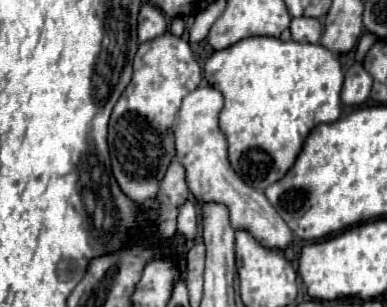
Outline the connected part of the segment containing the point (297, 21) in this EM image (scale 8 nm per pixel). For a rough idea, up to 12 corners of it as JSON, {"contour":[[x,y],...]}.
{"contour":[[295,17],[291,35],[299,43],[319,43],[323,27],[315,17]]}

